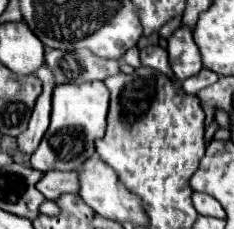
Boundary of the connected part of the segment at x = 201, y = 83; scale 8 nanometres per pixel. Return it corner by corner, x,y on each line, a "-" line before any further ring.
202,69
200,73
196,73
196,75
188,77
186,81
182,81
182,87
184,87
186,93
198,93
200,89
204,89
204,87
216,83
216,81
218,81
218,75
216,73
208,71
208,69

